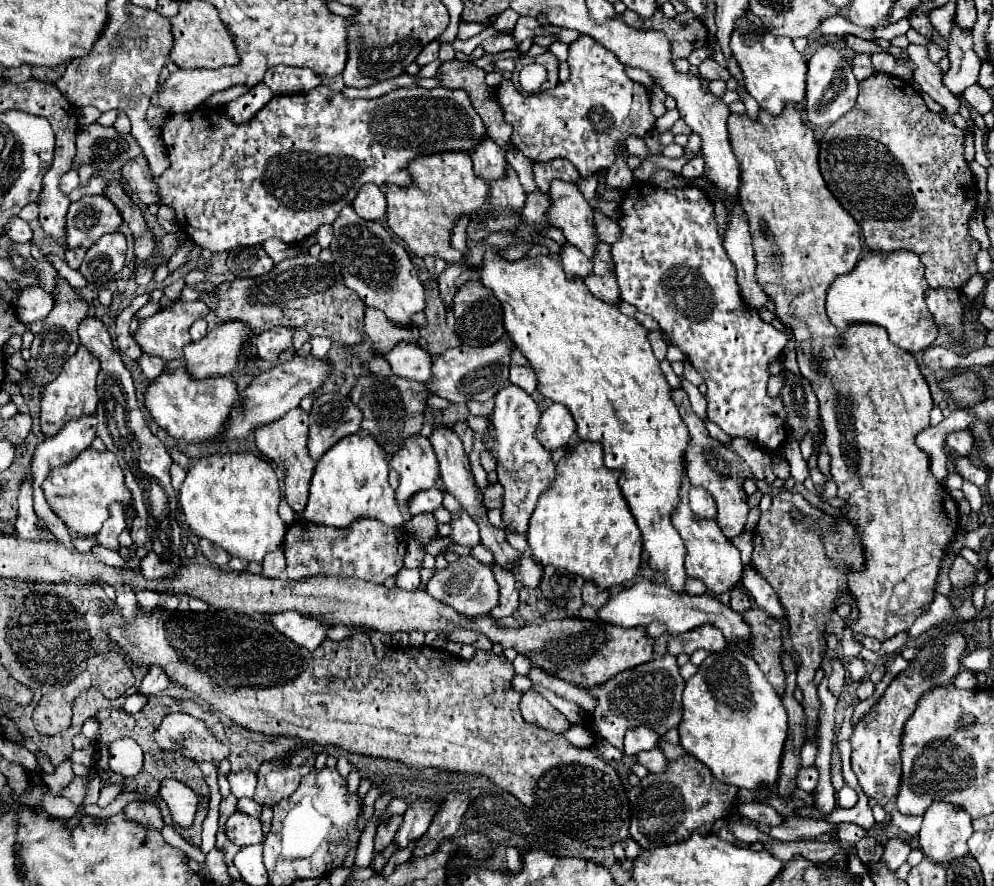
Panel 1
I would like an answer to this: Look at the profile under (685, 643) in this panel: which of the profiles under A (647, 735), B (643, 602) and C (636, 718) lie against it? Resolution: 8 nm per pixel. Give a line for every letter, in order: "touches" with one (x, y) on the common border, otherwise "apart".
A: apart
B: touches (701, 625)
C: touches (670, 653)

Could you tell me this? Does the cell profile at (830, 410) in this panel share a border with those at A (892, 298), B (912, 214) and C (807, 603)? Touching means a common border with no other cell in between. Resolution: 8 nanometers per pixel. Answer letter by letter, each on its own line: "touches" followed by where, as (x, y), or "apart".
A: touches (861, 323)
B: touches (834, 194)
C: touches (864, 553)

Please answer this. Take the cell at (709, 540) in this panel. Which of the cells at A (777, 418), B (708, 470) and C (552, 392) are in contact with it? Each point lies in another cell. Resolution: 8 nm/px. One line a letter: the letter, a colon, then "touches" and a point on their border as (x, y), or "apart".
A: apart
B: touches (721, 529)
C: touches (676, 528)

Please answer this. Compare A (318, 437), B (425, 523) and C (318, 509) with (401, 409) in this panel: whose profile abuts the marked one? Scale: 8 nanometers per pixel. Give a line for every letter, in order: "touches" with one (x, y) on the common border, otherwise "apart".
A: touches (360, 411)
B: apart
C: touches (377, 442)

